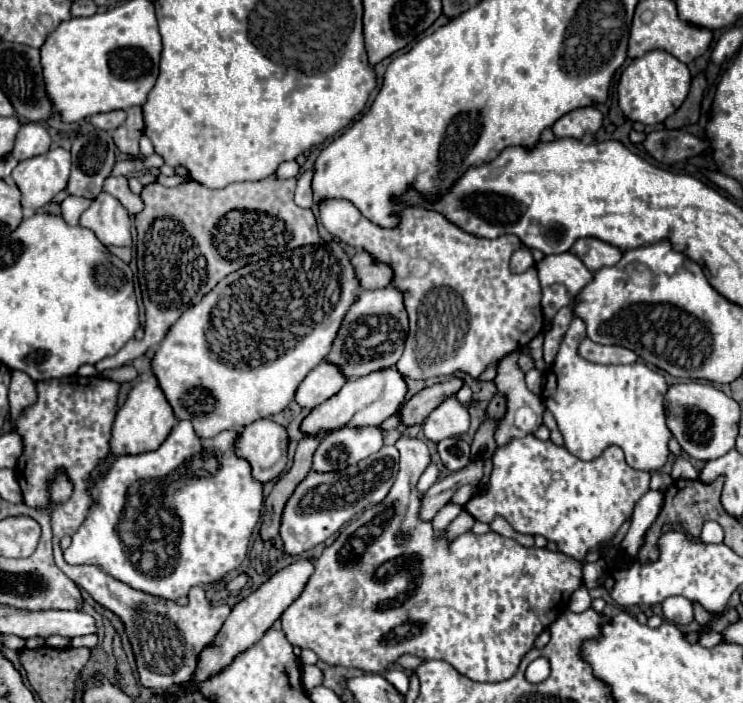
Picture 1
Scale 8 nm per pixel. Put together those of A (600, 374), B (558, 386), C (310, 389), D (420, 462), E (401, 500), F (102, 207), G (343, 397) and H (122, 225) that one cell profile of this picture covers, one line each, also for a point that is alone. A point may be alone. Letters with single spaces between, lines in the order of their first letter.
A B
C
D E
F H
G

